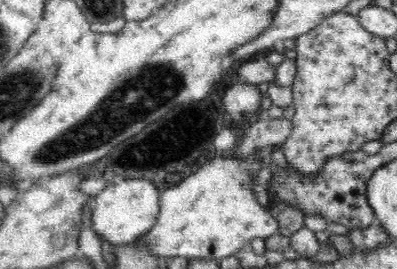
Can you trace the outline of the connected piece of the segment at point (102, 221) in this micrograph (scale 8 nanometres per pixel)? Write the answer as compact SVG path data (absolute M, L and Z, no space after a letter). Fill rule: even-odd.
M125 179L116 185L108 185L93 198L91 215L93 229L100 241L105 239L116 245L125 245L139 240L156 223L159 215L159 195L161 189L149 179Z

